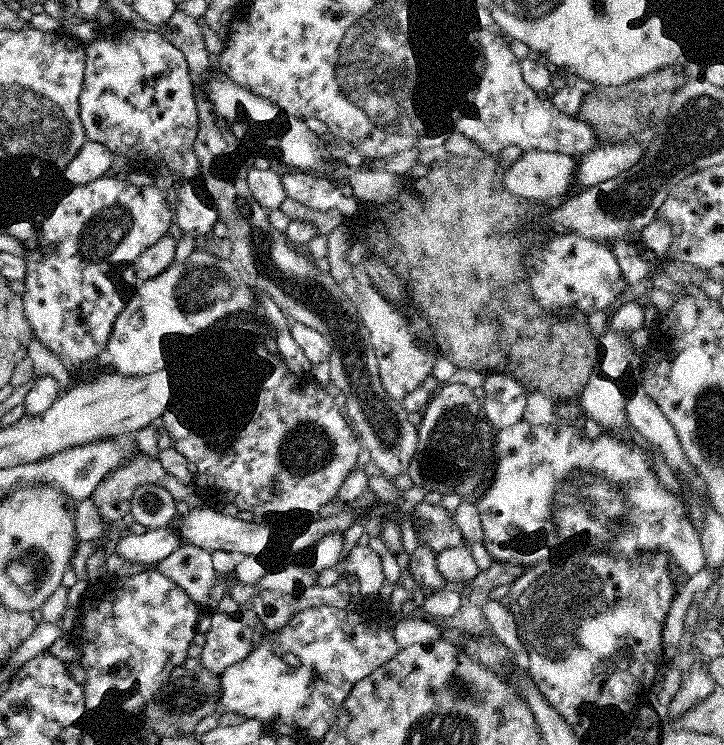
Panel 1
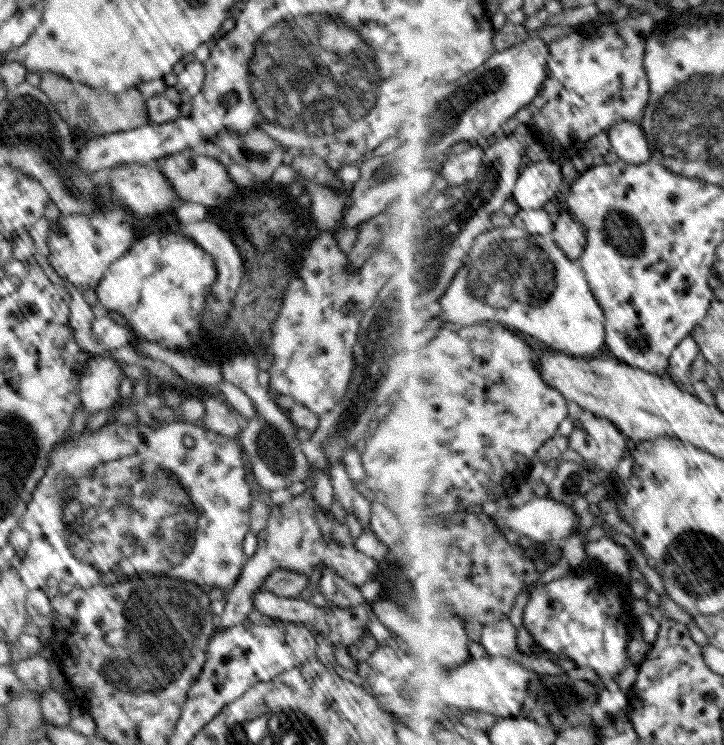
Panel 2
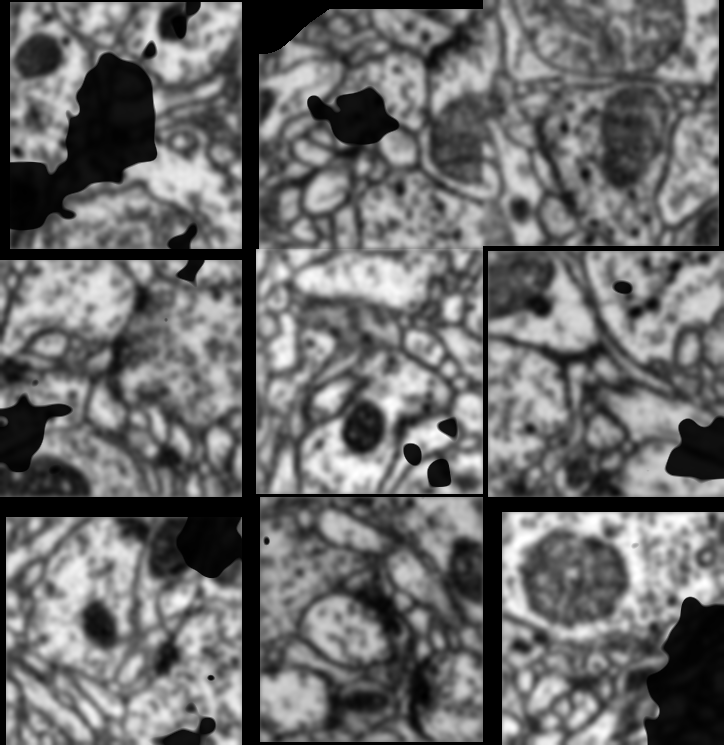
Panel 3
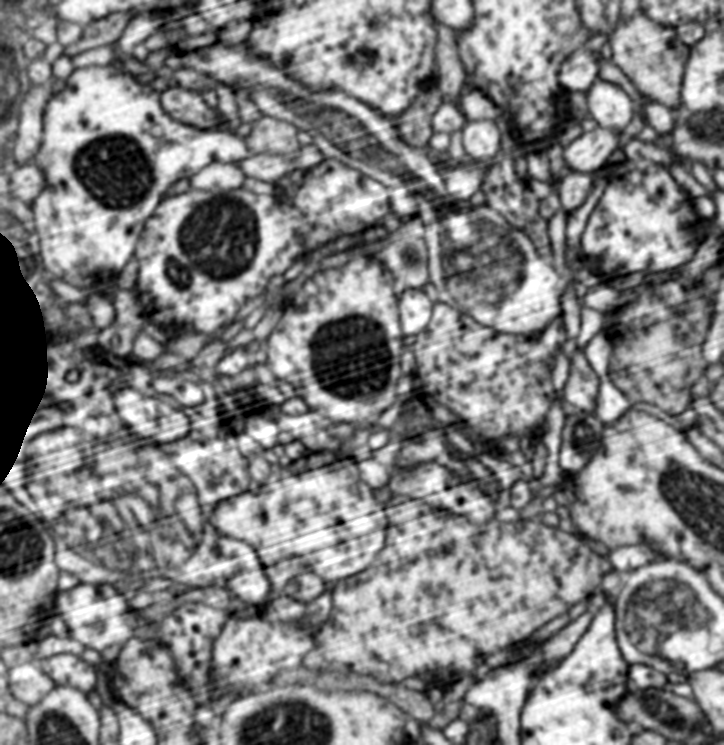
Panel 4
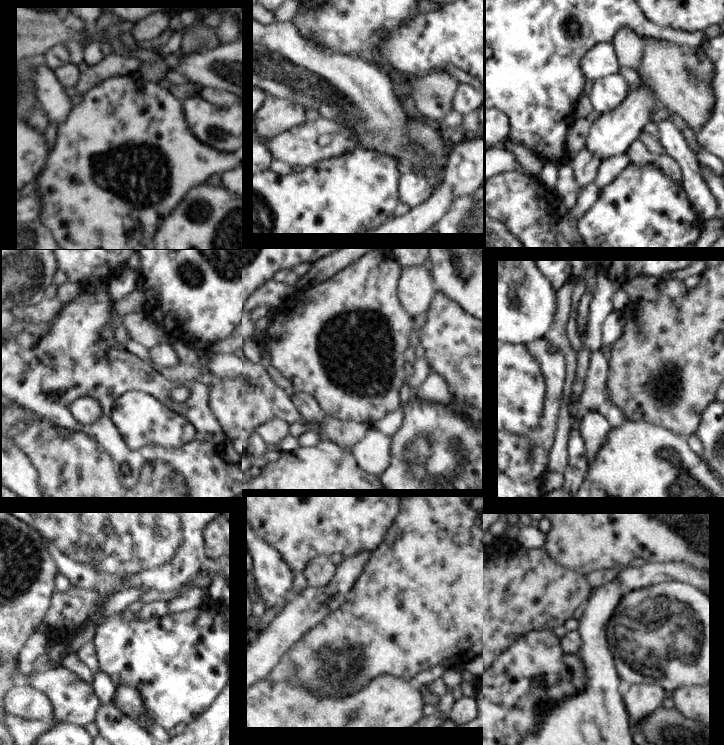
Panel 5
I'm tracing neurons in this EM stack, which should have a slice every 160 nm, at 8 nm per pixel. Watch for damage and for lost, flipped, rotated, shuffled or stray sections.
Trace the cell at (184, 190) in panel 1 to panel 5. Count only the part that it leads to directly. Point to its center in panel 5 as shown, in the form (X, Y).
(609, 138)

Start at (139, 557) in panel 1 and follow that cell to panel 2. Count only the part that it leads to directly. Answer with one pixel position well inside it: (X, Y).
(616, 559)

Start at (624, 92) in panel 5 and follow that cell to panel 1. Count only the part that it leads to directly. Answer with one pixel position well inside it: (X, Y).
(93, 160)

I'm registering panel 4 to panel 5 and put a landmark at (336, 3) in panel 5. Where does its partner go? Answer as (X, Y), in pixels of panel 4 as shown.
(325, 19)

